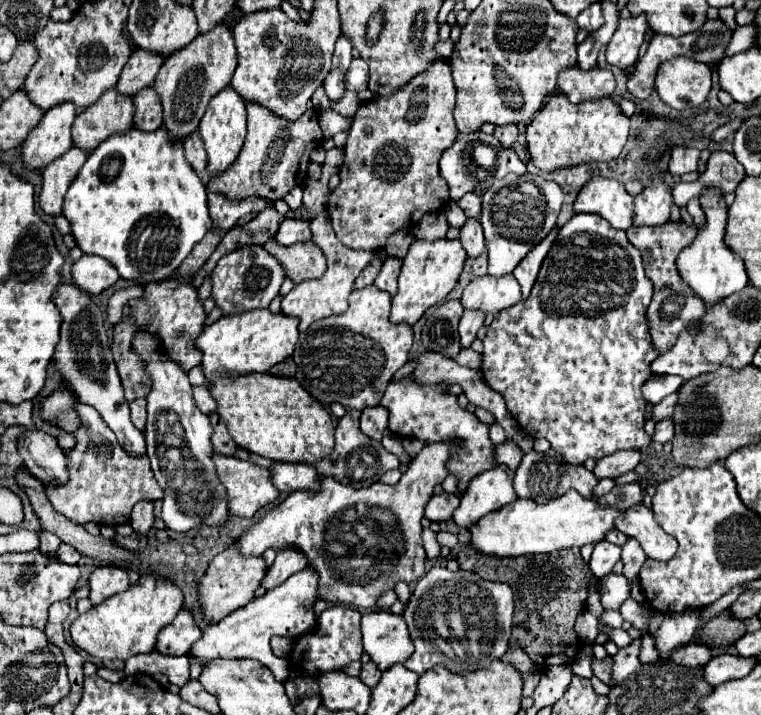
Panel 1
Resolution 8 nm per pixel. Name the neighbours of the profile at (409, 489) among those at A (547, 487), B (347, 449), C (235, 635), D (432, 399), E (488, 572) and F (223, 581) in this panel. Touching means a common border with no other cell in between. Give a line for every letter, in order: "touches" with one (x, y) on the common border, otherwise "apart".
A: apart
B: touches (347, 484)
C: touches (318, 579)
D: touches (448, 460)
E: apart
F: touches (242, 552)

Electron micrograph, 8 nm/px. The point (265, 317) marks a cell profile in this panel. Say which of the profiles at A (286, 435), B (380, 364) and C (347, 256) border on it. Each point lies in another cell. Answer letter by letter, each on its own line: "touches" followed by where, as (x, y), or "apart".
A: touches (238, 375)
B: touches (295, 344)
C: touches (293, 316)

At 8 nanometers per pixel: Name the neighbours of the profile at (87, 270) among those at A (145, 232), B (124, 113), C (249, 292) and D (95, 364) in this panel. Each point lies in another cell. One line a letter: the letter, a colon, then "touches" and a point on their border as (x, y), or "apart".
A: touches (108, 263)
B: apart
C: apart
D: touches (83, 290)

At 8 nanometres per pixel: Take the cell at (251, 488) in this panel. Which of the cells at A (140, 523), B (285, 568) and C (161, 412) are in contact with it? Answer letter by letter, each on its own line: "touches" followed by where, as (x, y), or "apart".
A: apart
B: apart
C: touches (219, 481)

